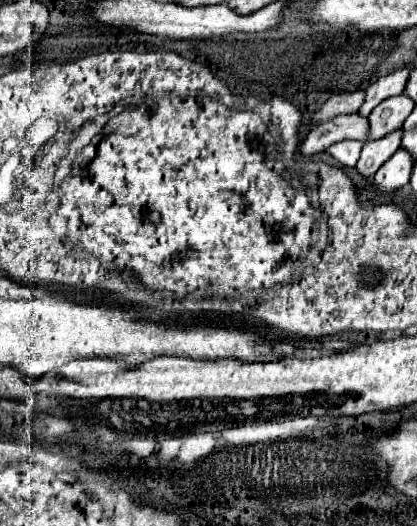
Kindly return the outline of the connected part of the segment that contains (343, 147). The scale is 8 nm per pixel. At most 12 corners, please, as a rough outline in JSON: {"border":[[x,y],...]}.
{"border":[[344,140],[326,152],[346,168],[354,168],[362,142]]}

